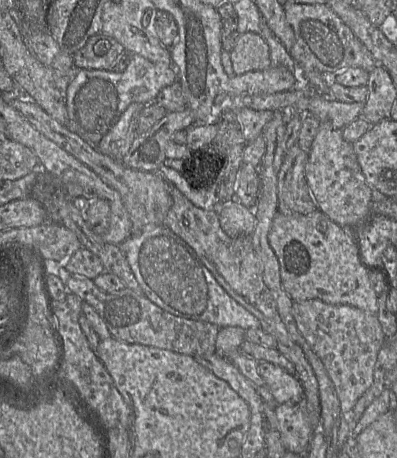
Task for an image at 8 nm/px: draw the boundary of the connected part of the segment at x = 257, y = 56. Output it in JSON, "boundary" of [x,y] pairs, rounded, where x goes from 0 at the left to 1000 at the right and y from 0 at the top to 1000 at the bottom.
{"boundary":[[[625,68],[602,74],[577,116],[594,164],[627,155],[660,155],[683,146],[678,100],[647,72]]]}

